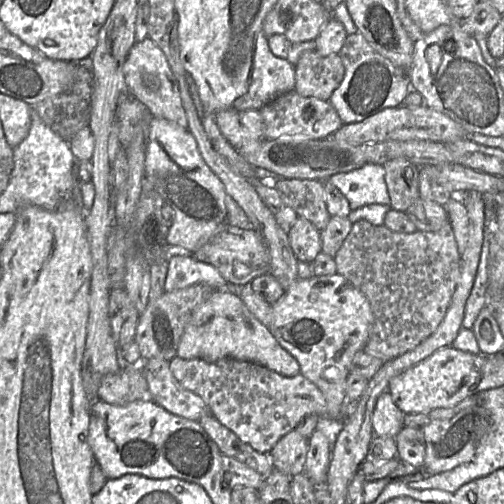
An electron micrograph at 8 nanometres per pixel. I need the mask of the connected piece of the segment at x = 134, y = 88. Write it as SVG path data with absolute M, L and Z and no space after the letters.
M150 38L136 42L124 64L126 91L144 103L154 117L172 121L187 128L187 116L180 97L178 82L172 73L165 54Z

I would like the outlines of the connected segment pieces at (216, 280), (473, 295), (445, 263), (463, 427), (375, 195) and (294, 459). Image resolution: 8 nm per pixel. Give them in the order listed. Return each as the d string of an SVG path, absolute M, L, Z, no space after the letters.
M171 254L168 261L165 292L198 283L228 290L228 282L215 266L196 259L192 254Z
M487 220L486 237L480 256L477 273L470 294L467 298L462 325L472 329L480 311L486 305L486 290L488 277L488 257L489 257L489 223Z
M366 220L353 223L334 260L336 273L358 288L371 305L374 322L364 351L387 362L428 338L442 322L451 303L460 277L460 257L450 222L435 232L417 230L413 233L395 232Z
M480 404L468 407L449 419L434 420L423 427L426 441L424 469L429 474L439 474L469 461L492 425L490 412Z
M366 164L349 172L334 174L327 180L346 197L351 211L371 204L391 204L383 165Z
M296 429L290 431L269 452L273 467L289 476L304 473L309 445Z

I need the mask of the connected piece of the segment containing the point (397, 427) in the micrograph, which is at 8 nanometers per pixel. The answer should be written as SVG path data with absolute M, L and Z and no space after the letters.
M389 390L383 392L376 403L373 414L373 432L374 436L398 435L404 427L404 413L393 401Z

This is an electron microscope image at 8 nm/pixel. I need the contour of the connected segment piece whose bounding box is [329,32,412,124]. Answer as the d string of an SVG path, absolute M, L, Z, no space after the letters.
M361 33L347 35L338 54L344 63L345 74L329 102L343 124L360 122L386 108L395 108L403 104L406 95L412 89L409 70L395 65L379 54Z

